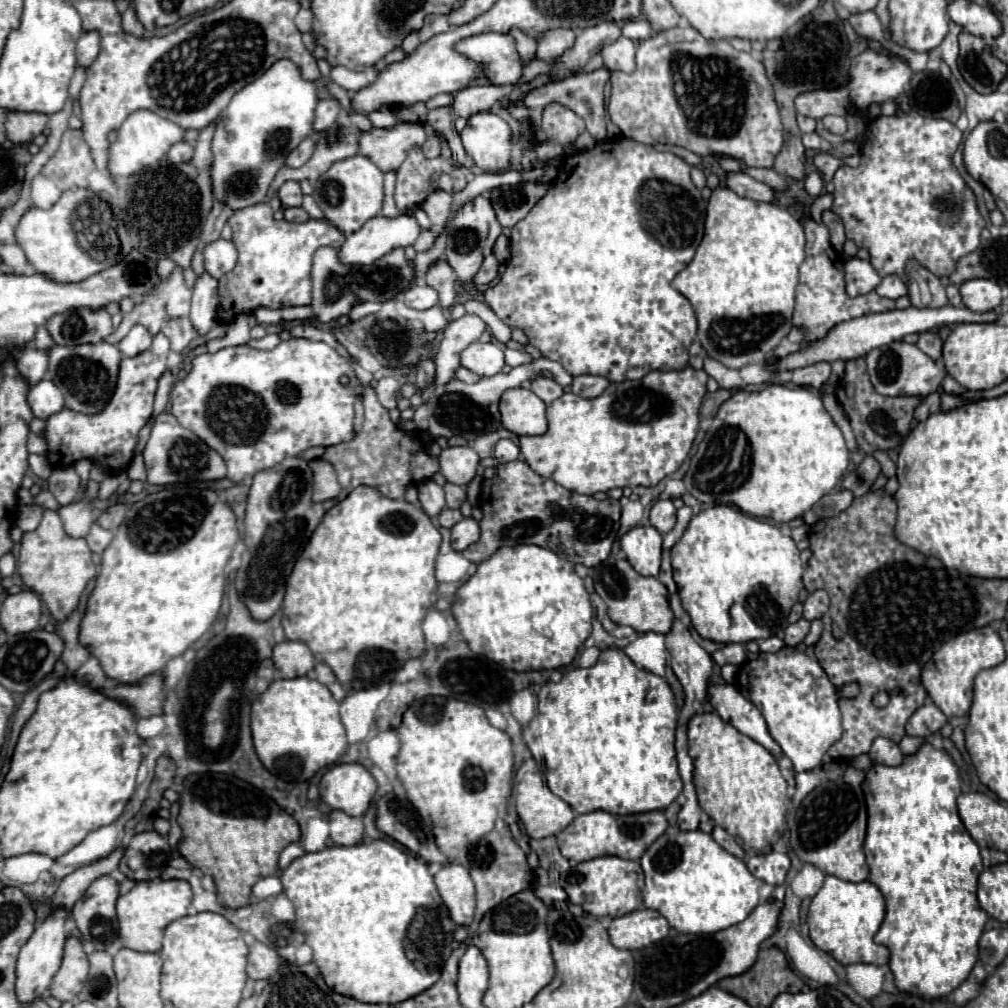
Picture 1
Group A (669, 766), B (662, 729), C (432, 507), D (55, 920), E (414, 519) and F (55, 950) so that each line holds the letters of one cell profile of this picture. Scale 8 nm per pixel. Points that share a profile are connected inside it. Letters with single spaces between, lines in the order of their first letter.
A B
C
D F
E

